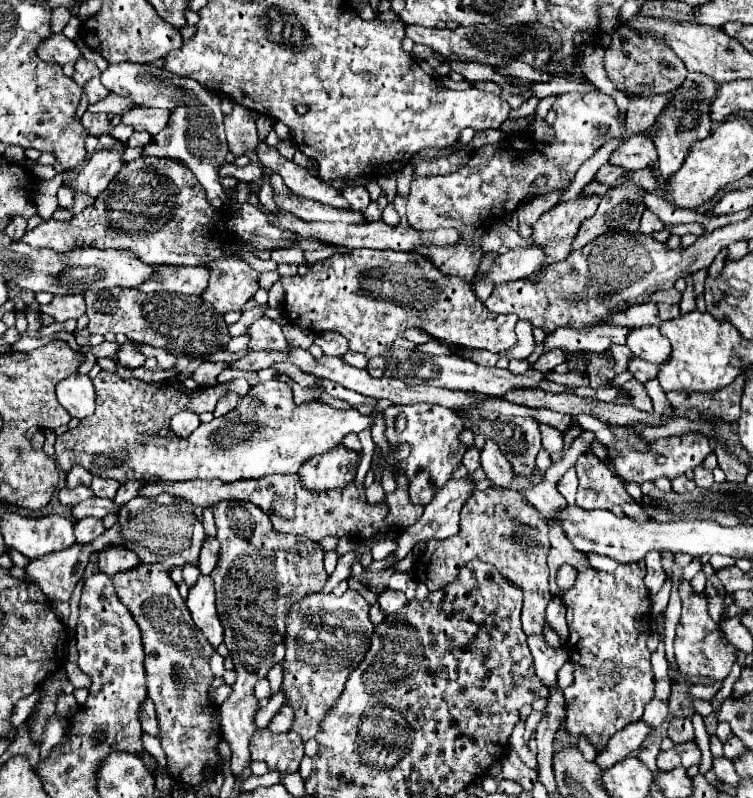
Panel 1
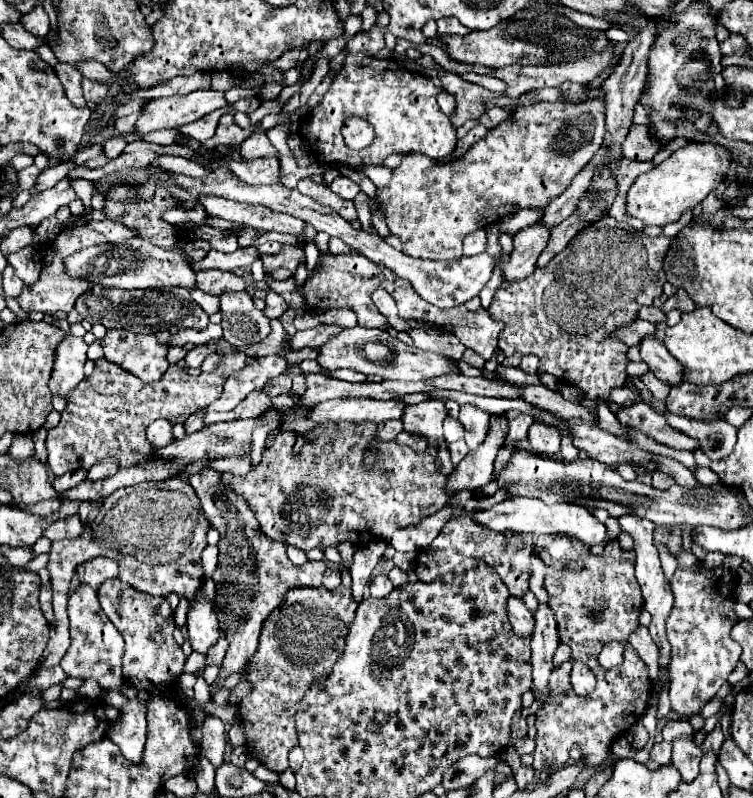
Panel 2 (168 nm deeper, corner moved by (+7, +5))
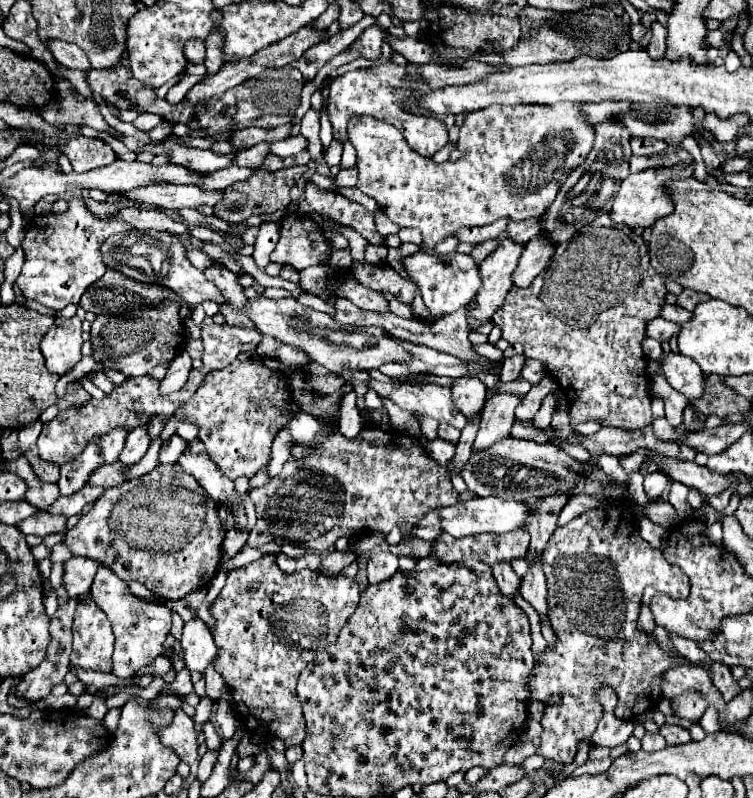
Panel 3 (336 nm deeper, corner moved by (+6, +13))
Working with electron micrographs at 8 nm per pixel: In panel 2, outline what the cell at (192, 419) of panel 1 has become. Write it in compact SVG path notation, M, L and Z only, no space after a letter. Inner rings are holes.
M158 418L154 420L150 426L148 426L148 440L160 448L160 446L168 446L170 442L174 442L174 436L172 436L172 428L174 424L166 418Z

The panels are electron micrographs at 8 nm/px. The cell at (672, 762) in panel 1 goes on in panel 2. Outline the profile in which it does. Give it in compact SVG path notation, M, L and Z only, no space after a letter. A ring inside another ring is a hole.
M660 742L660 744L652 744L650 746L650 758L662 766L670 764L670 752L672 752L672 744L668 742Z

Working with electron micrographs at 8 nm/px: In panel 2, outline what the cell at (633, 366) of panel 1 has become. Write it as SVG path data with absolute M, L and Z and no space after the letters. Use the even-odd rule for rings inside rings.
M646 372L642 378L640 378L644 384L646 384L646 388L654 394L654 402L652 402L652 408L654 410L658 410L658 412L664 412L666 408L664 408L664 402L666 402L666 394L670 392L670 386L666 384L666 382L662 382L660 378L656 378L652 372Z

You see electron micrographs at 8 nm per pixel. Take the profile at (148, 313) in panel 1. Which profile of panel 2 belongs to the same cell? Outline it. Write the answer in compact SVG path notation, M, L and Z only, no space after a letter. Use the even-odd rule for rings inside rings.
M94 284L86 294L76 300L76 310L90 324L104 324L106 328L124 328L138 334L158 334L168 330L176 334L186 328L204 330L208 326L208 314L194 302L188 300L186 288L148 288L148 290L116 290Z

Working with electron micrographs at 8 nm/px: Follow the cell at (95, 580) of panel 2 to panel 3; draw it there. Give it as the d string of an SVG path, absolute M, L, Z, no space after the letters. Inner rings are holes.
M75 556L65 562L65 574L63 574L63 586L71 598L83 596L89 592L91 582L95 578L95 572L99 568L97 560Z

